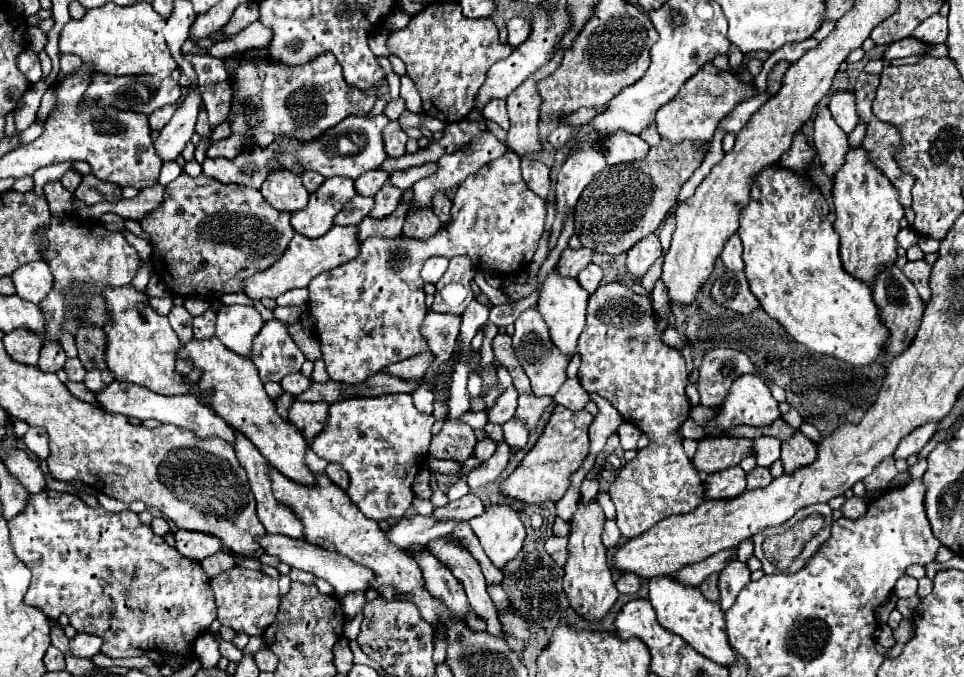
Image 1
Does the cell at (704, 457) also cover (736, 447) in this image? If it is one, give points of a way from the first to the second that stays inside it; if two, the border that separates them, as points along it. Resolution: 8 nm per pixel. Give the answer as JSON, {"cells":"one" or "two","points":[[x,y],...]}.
{"cells":"one","points":[[718,445]]}

